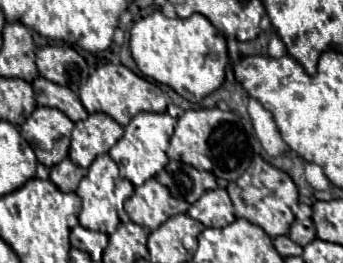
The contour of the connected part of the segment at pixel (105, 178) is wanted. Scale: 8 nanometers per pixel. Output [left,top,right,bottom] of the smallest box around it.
[76,155,134,235]

